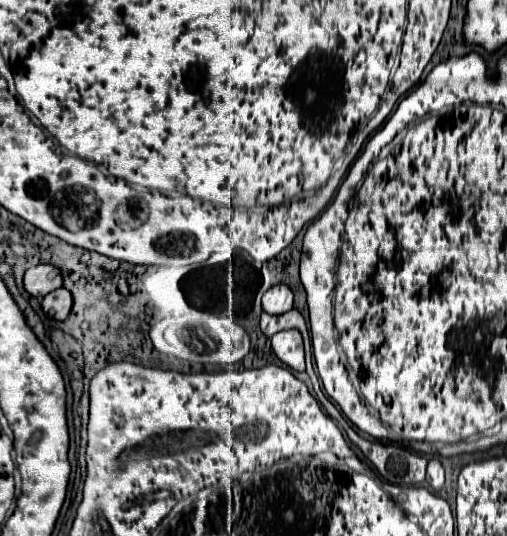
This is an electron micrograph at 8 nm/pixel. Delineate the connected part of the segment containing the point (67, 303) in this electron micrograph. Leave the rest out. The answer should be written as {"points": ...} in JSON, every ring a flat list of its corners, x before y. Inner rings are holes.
{"points":[[58,288,42,298,42,310,54,320,66,320,72,308,72,294,66,288]]}

